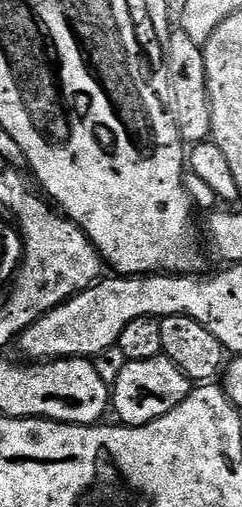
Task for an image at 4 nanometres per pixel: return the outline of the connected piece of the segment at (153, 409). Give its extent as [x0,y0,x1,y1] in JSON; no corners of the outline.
[111,353,191,427]

